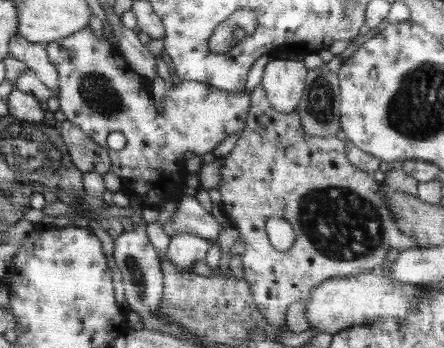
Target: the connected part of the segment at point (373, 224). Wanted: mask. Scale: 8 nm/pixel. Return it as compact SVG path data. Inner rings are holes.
M260 84L250 94L250 108L239 139L232 151L221 159L220 165L219 206L226 215L227 224L238 229L238 241L244 242L243 280L255 290L260 313L276 328L286 325L290 304L310 303L320 284L338 277L373 272L386 260L392 248L401 251L420 247L414 236L399 228L394 212L384 206L374 178L350 164L345 143L336 135L319 137L305 133L300 113L276 112ZM272 217L283 218L294 229L295 241L286 252L276 250L266 234L265 224Z

